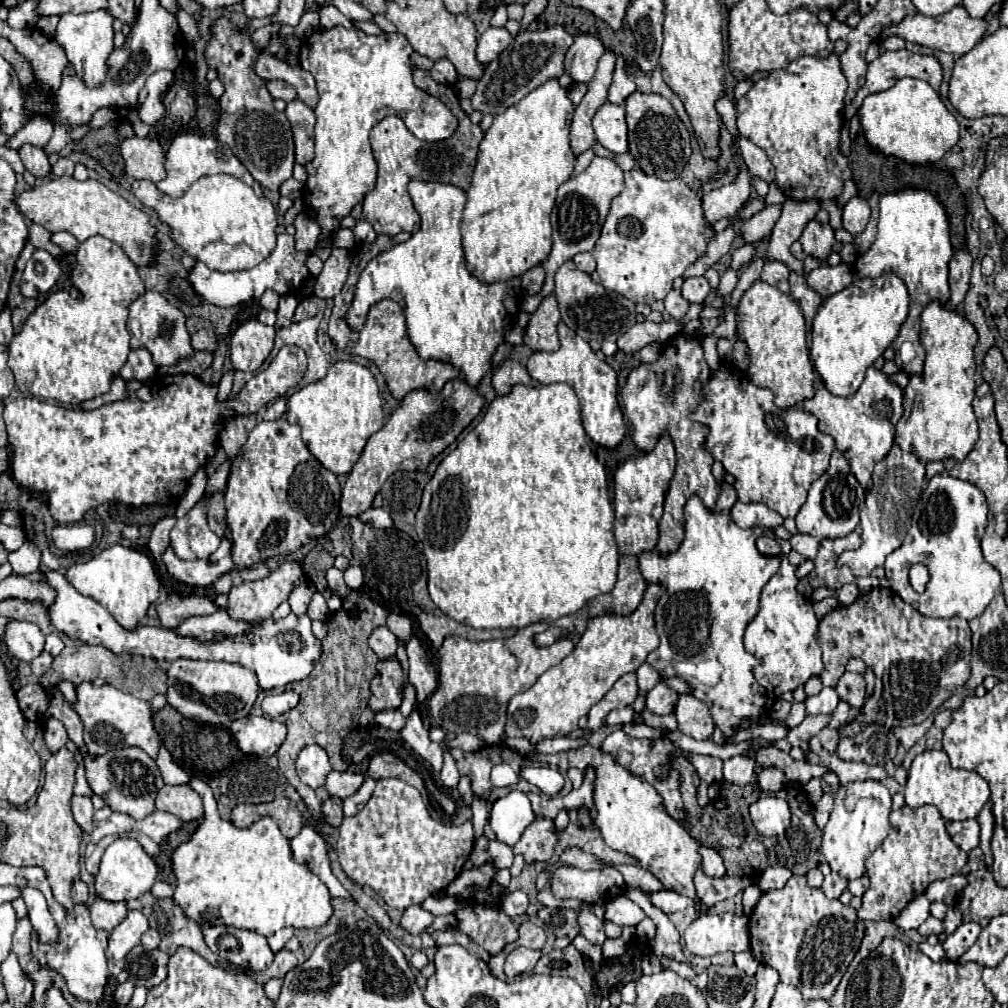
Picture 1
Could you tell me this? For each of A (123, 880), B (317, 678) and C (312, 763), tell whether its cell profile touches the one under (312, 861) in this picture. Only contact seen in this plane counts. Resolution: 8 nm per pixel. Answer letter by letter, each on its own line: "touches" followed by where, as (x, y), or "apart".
A: apart
B: touches (330, 860)
C: apart

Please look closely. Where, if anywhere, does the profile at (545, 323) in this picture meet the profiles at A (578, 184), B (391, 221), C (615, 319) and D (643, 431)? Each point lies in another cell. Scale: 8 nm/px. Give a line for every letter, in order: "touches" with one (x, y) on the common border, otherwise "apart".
A: touches (540, 303)
B: apart
C: touches (558, 305)
D: apart

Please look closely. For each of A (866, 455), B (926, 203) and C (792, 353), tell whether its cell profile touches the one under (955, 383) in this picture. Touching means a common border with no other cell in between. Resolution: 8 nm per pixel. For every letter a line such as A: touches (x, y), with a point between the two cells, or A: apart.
A: touches (900, 416)
B: touches (919, 337)
C: apart

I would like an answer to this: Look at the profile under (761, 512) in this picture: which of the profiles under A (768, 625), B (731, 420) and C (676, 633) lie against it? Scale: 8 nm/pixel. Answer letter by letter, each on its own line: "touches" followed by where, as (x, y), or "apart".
A: apart
B: touches (762, 503)
C: touches (743, 527)

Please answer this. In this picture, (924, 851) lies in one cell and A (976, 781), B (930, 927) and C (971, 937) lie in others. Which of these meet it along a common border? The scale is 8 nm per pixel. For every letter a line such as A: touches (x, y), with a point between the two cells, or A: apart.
A: touches (932, 805)
B: apart
C: apart

